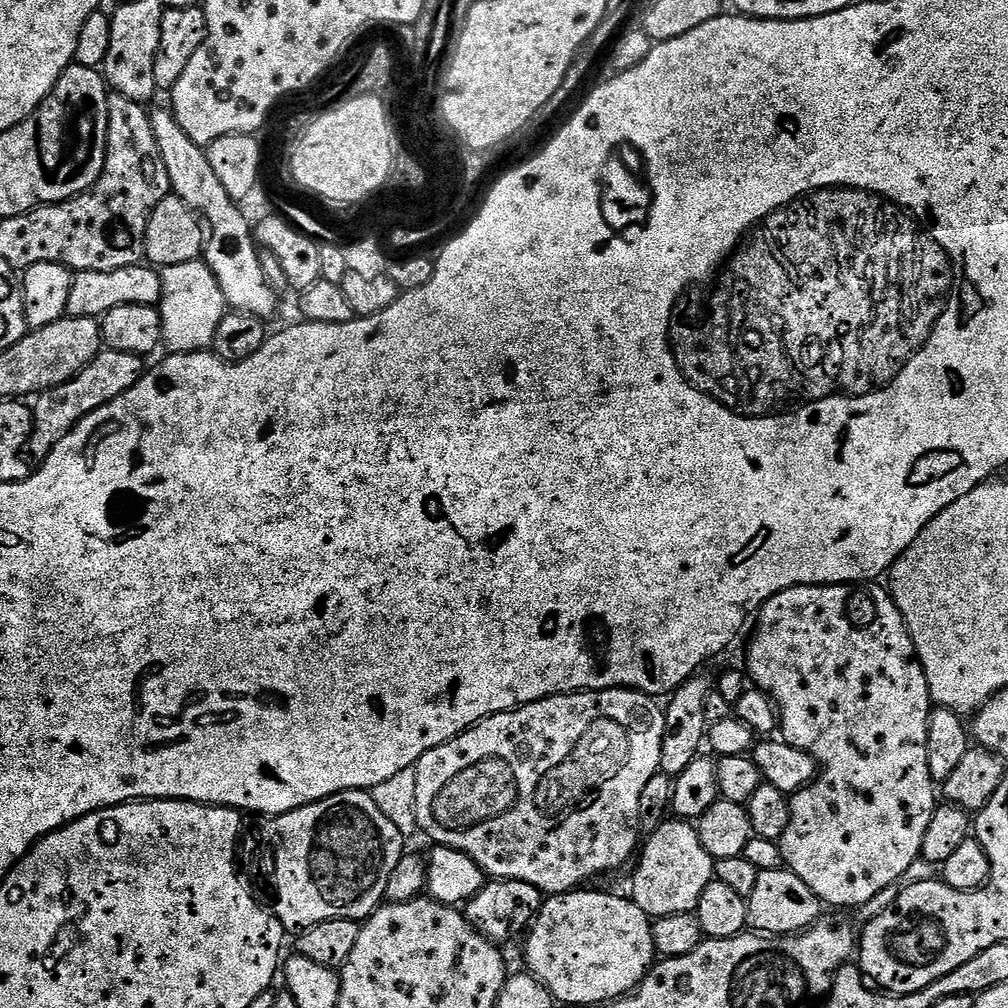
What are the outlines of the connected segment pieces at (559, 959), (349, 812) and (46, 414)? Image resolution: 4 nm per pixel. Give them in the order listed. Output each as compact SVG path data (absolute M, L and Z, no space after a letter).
M573 890L545 899L527 933L524 956L528 959L527 971L548 987L553 1001L603 1006L607 1000L617 1000L634 991L652 969L658 956L652 933L653 921L630 898L623 900L608 892L584 891L588 890Z
M368 790L335 792L324 800L273 816L268 824L272 840L276 841L276 848L280 848L280 921L292 934L318 926L318 922L330 922L330 918L367 920L380 907L386 894L386 882L390 882L394 866L398 866L405 854L406 838L398 826L374 806L374 798Z
M108 348L100 351L81 372L74 374L70 382L62 382L62 386L39 393L31 405L32 433L28 439L27 455L33 461L42 462L54 450L54 446L58 446L58 442L62 442L62 438L66 438L66 434L70 434L70 430L82 422L82 418L94 414L94 410L106 406L106 402L114 402L114 398L126 394L130 386L143 378L145 371L145 357Z

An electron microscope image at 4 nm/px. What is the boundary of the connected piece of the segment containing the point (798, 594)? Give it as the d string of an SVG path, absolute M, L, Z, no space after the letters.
M853 582L850 584L799 584L797 588L787 588L778 594L770 597L759 610L756 620L756 637L752 640L752 645L748 648L748 668L746 667L747 675L750 677L751 683L755 687L760 688L776 705L778 713L778 728L782 733L782 738L790 746L794 746L798 750L802 750L806 754L810 754L815 758L818 765L816 779L812 783L807 784L800 792L791 793L790 799L792 802L792 817L790 818L790 826L786 826L786 834L782 834L782 838L778 841L780 849L782 850L782 858L784 859L784 867L788 871L798 874L798 878L802 878L802 882L806 882L806 886L810 886L810 890L814 890L814 894L825 905L833 904L836 908L856 908L859 904L871 905L880 890L885 889L886 886L893 882L894 878L899 878L910 864L916 860L921 859L920 851L922 850L922 838L926 838L926 826L930 826L930 818L934 814L938 803L938 788L930 774L930 766L928 765L928 723L934 711L934 705L930 698L930 686L926 682L926 674L922 670L920 660L916 656L916 647L908 633L906 622L902 618L902 614L898 610L898 606L892 601L892 593L888 591L887 587L881 586L876 582Z

